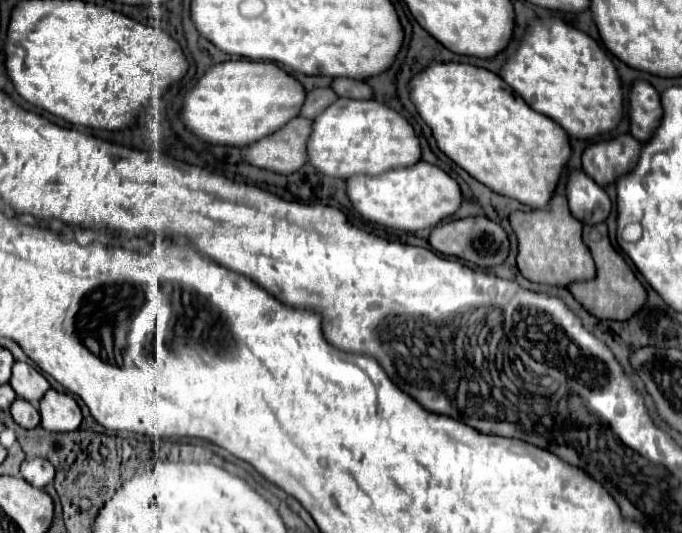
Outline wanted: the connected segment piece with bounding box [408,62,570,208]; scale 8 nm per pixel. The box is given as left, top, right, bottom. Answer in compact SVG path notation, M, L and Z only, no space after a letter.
M430 62L422 72L410 78L408 94L416 106L416 112L432 130L438 148L472 178L490 190L514 198L530 208L546 206L550 194L554 194L558 176L570 158L568 134L548 116L526 106L526 102L514 94L514 90L510 90L510 86L506 86L498 74L464 62Z

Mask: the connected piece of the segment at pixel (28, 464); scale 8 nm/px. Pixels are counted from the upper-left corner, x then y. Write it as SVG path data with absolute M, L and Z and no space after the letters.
M46 458L24 460L20 466L20 476L36 488L44 488L54 478L54 466Z

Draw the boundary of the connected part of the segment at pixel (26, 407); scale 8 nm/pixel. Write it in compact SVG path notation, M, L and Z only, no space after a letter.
M16 398L16 400L12 402L12 406L10 406L10 412L12 412L12 418L14 418L20 426L24 426L24 428L36 428L36 426L40 424L40 414L38 414L38 410L36 410L30 402L26 402L26 400Z

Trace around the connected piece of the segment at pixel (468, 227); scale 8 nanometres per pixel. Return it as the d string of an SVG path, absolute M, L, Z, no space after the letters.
M468 216L468 218L460 218L460 220L442 222L432 228L428 242L440 254L456 256L456 258L462 258L462 260L468 260L468 262L474 262L474 264L486 266L486 268L494 266L494 264L502 264L510 250L506 232L486 216Z

